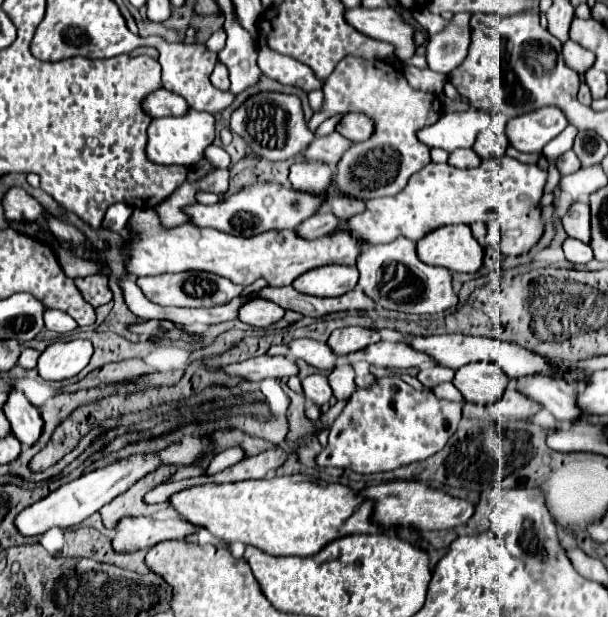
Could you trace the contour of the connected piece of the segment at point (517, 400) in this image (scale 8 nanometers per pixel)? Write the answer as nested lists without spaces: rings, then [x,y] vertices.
[[[514,383],[508,385],[506,393],[494,403],[494,405],[464,405],[464,417],[476,417],[476,419],[494,419],[502,423],[504,419],[530,419],[536,415],[542,407],[536,401],[530,401],[524,393],[518,393],[518,387]]]

